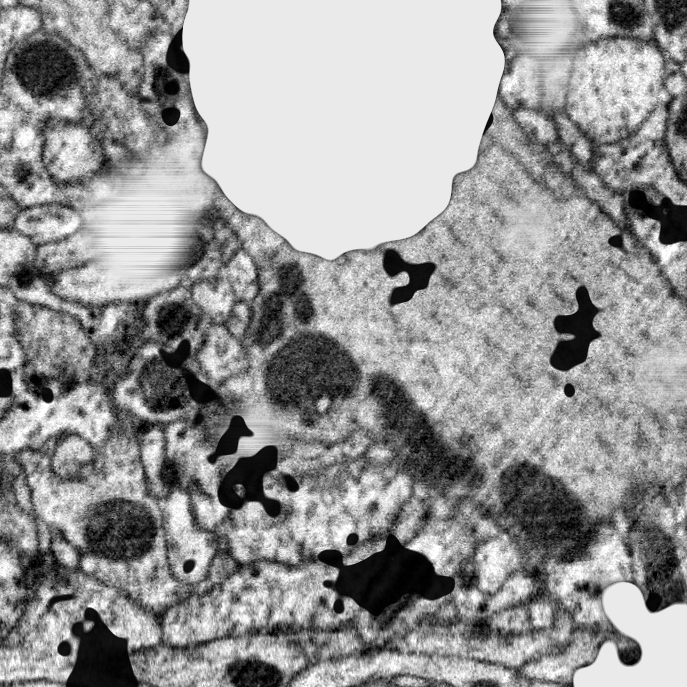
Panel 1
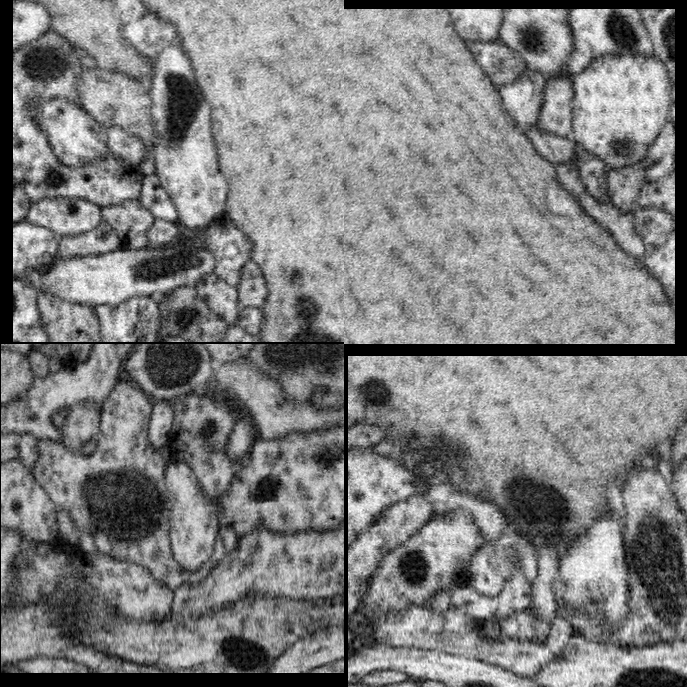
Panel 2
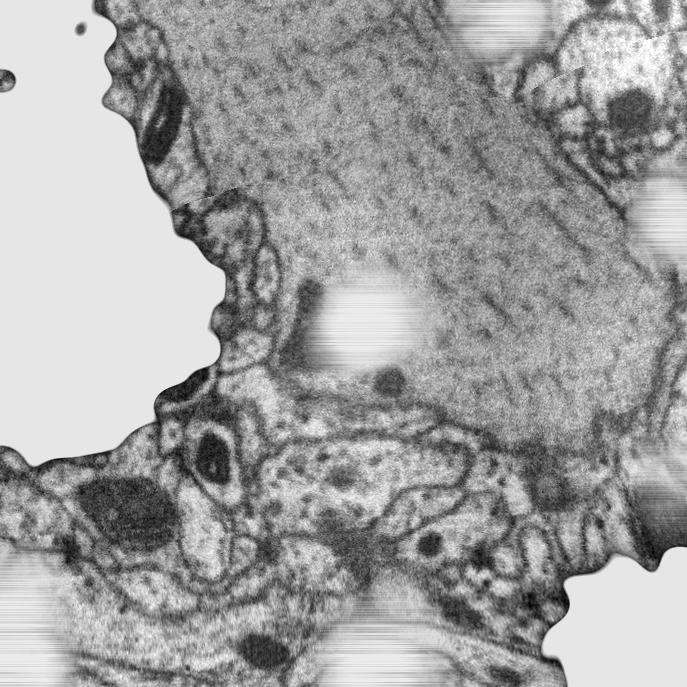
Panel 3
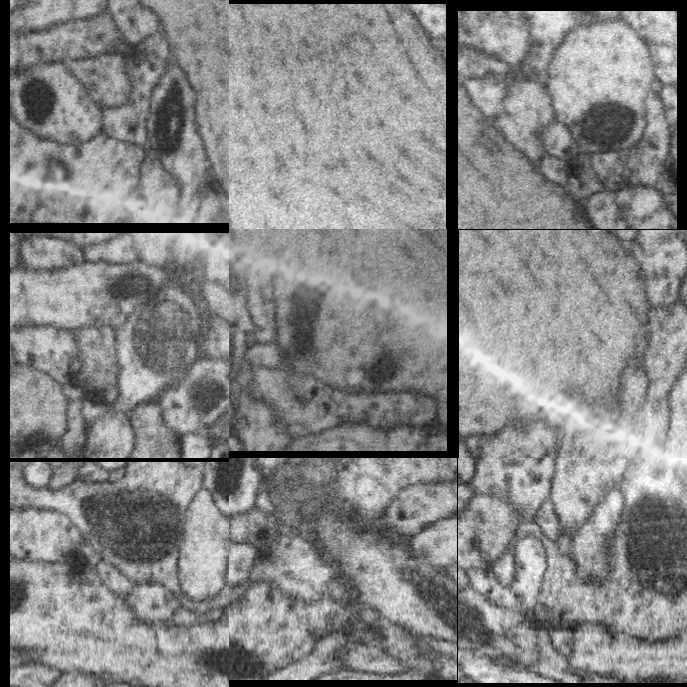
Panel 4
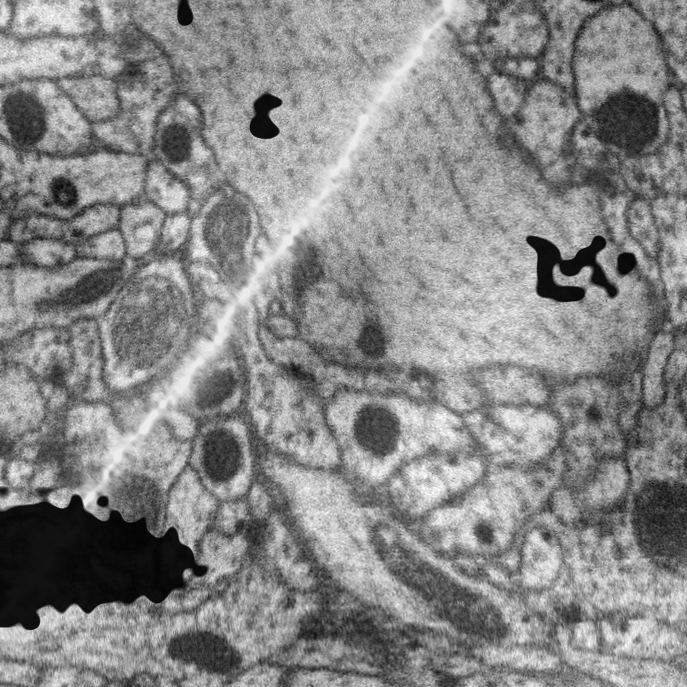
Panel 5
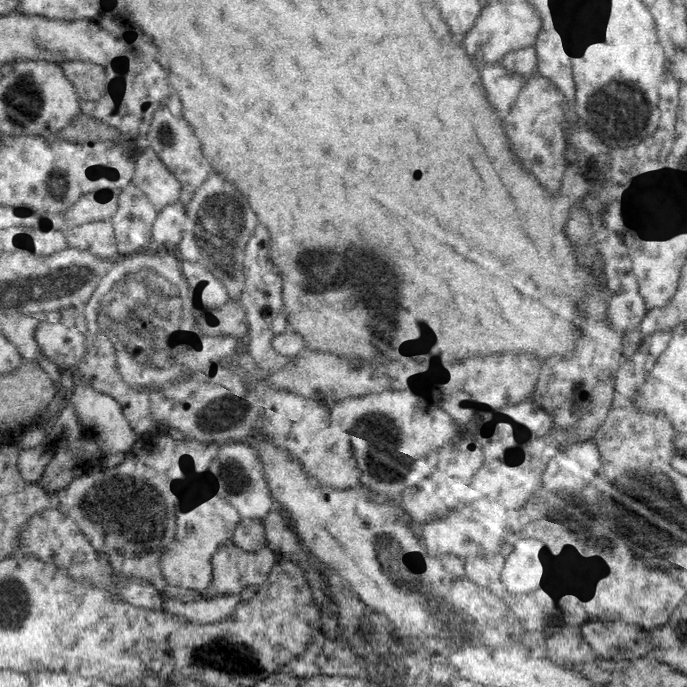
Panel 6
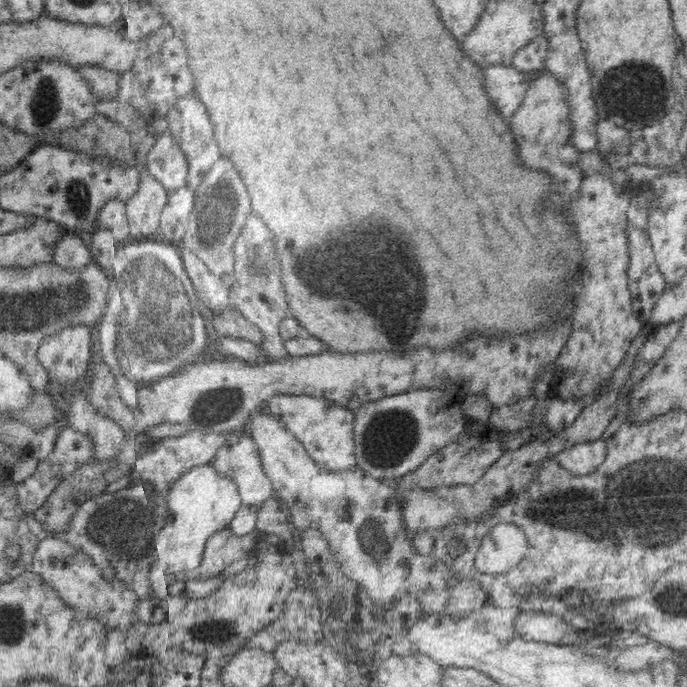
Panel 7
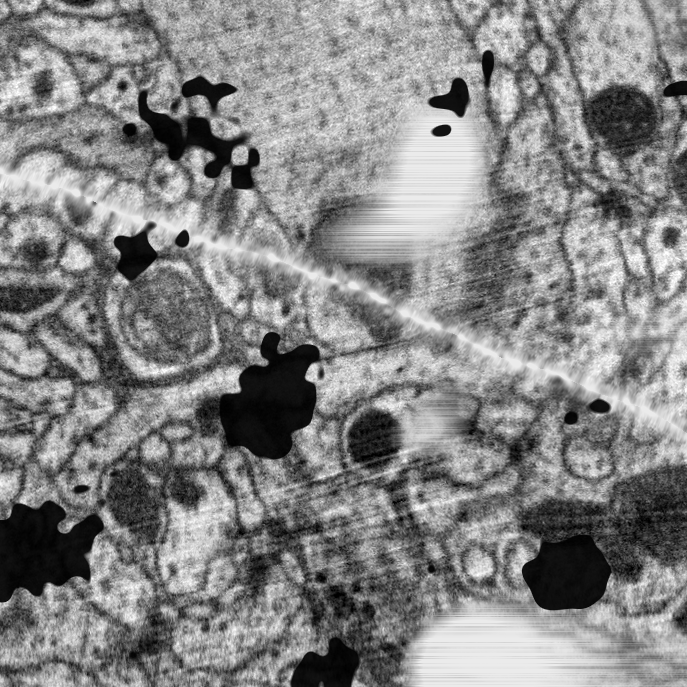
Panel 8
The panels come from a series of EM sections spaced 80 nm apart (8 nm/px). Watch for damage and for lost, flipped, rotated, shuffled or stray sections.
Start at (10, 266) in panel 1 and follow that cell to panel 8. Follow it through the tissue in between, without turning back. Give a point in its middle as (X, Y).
(80, 256)

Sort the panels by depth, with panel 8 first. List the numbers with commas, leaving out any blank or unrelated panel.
8, 7, 6, 5, 4, 3, 2, 1

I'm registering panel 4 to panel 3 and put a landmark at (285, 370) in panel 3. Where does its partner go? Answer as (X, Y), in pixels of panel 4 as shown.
(282, 377)

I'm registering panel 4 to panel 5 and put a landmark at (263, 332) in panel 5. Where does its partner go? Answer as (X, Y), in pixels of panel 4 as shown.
(261, 360)

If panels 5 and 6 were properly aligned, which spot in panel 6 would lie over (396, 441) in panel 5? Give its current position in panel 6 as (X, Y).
(409, 463)

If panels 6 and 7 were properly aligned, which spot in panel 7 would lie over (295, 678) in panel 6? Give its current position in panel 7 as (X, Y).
(275, 651)

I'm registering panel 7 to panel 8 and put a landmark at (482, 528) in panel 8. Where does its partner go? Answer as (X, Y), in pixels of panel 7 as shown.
(471, 514)

